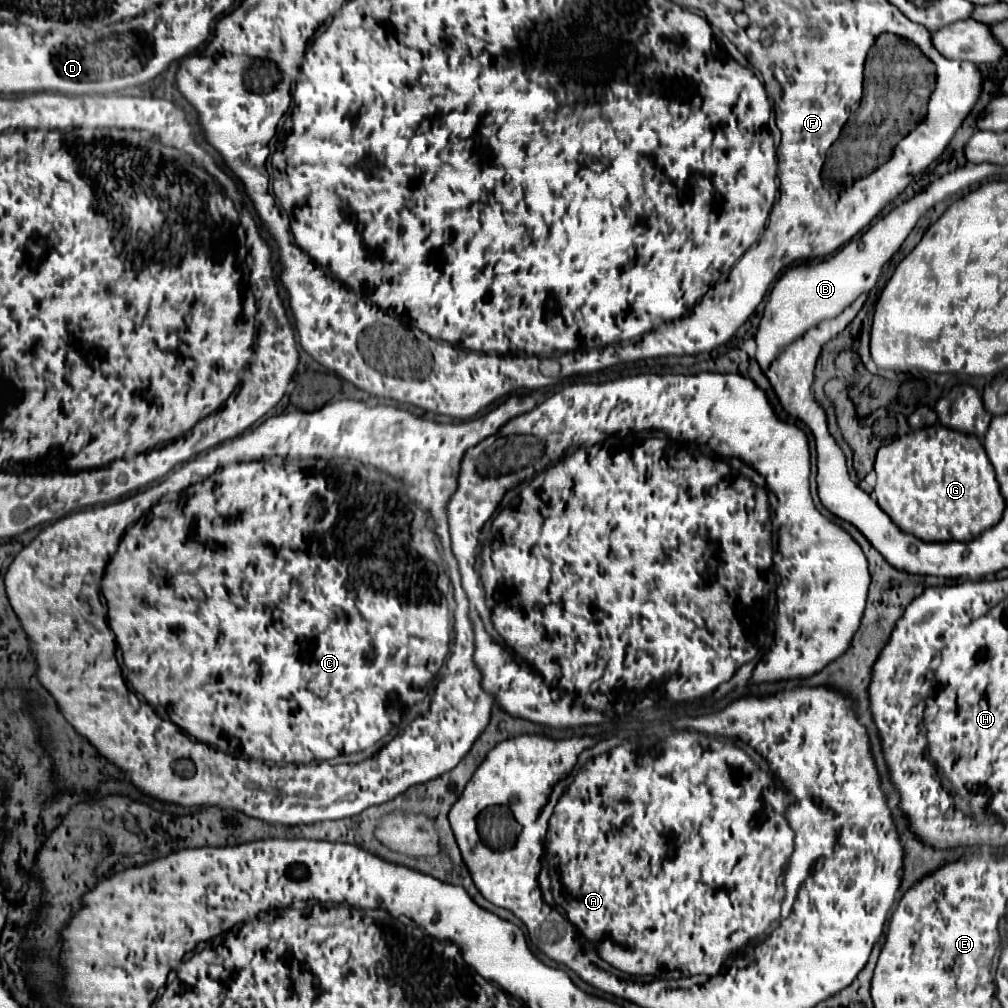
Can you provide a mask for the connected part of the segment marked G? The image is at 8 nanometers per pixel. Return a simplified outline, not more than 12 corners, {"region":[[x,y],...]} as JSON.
{"region":[[942,424],[876,454],[878,506],[928,542],[1006,508],[980,440]]}

